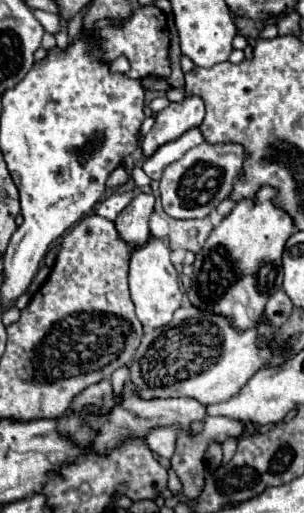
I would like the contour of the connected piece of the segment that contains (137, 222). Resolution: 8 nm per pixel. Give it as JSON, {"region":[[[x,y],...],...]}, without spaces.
{"region":[[[141,192],[117,216],[115,226],[129,248],[135,248],[149,238],[149,216],[153,212],[153,204],[155,204],[155,196]]]}

